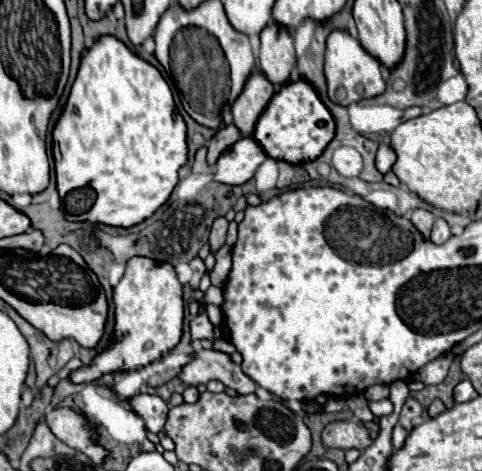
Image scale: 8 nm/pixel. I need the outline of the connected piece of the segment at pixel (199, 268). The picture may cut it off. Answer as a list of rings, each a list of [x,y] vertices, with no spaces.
[[[198,256],[190,262],[190,266],[192,266],[192,270],[194,270],[194,276],[192,276],[192,280],[190,280],[190,286],[192,288],[198,288],[198,282],[200,282],[200,278],[204,276],[204,272],[206,272],[206,266],[204,266],[204,260],[200,260]]]

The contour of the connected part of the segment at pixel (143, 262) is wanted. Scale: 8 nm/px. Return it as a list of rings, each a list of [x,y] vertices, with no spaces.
[[[134,256],[126,264],[126,272],[122,280],[114,288],[114,304],[116,304],[116,342],[108,346],[102,354],[98,354],[92,364],[86,368],[78,368],[70,374],[70,382],[84,384],[94,382],[106,372],[114,370],[134,370],[146,366],[166,352],[170,352],[182,336],[182,286],[176,278],[176,270],[168,262],[154,262],[146,256]]]

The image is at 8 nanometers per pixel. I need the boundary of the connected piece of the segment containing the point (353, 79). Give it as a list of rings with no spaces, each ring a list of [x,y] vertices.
[[[332,30],[326,40],[326,64],[324,74],[328,80],[328,96],[330,100],[336,100],[336,104],[352,104],[360,102],[364,98],[374,98],[380,92],[384,92],[384,78],[380,72],[380,62],[370,56],[360,40],[350,36],[346,30]]]

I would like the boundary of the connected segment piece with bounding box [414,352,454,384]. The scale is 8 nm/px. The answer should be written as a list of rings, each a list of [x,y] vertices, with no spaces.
[[[448,352],[448,354],[440,356],[440,358],[428,362],[424,368],[420,368],[414,378],[420,380],[420,382],[424,382],[424,384],[440,384],[446,378],[448,366],[450,366],[452,360],[454,360],[454,354]]]

